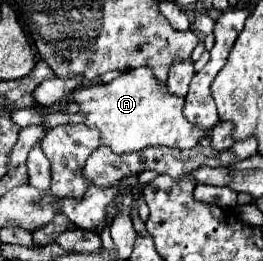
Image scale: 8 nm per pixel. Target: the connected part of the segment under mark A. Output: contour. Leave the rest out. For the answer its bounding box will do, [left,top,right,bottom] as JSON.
[72,66,210,154]

